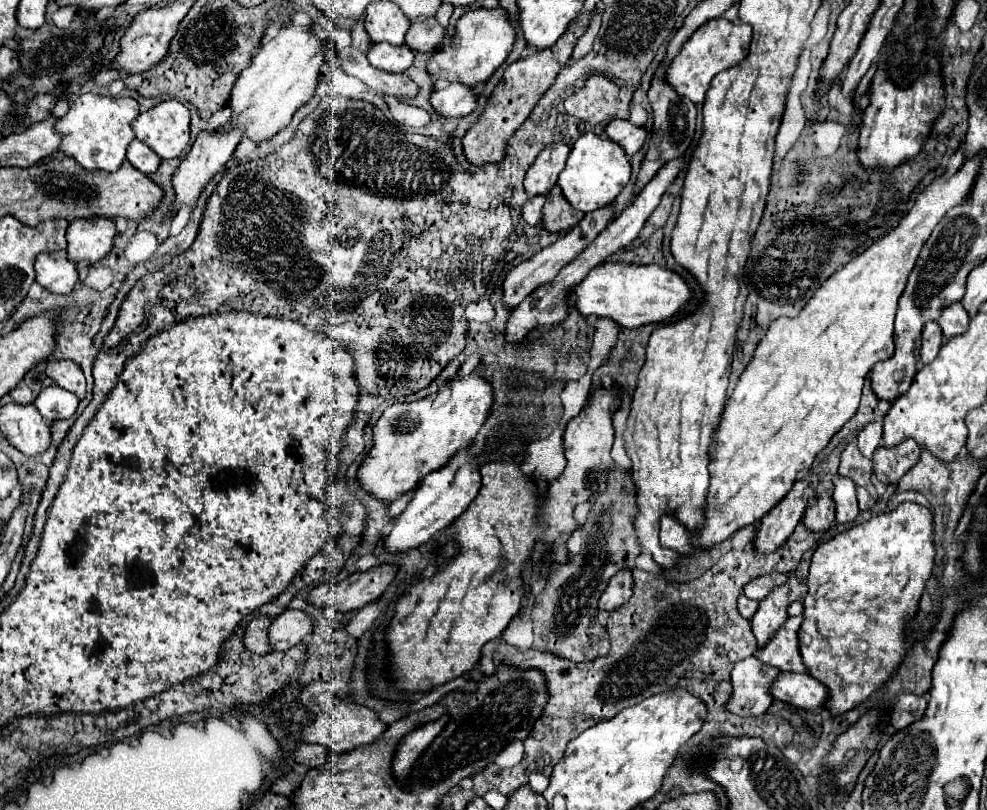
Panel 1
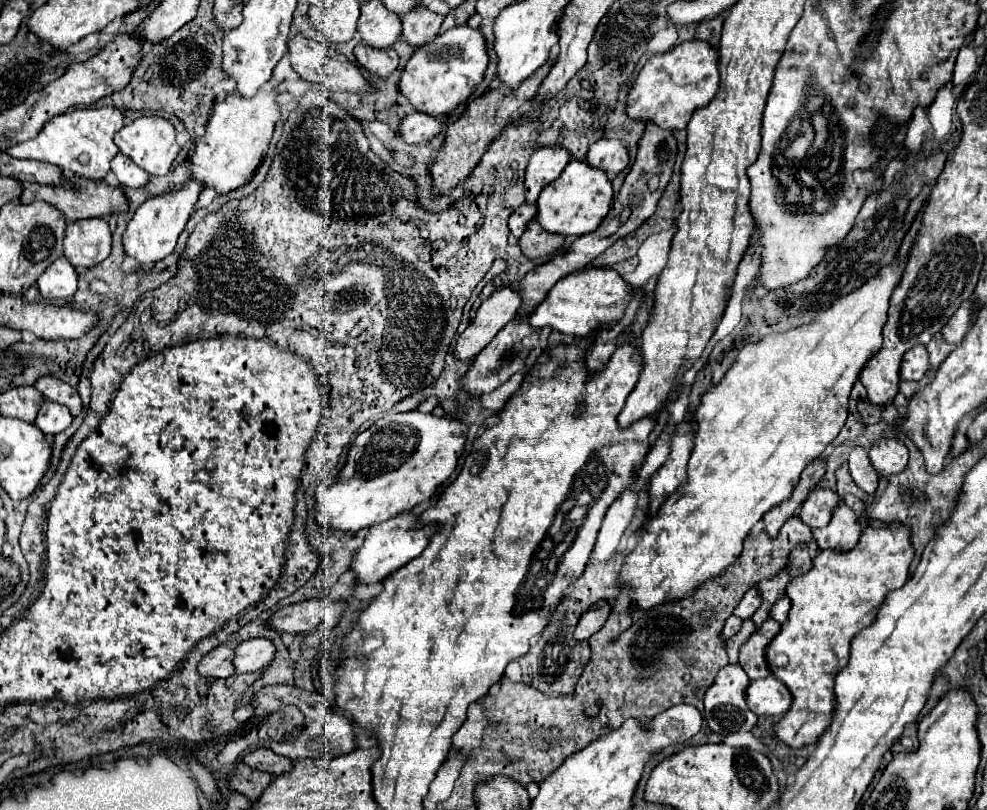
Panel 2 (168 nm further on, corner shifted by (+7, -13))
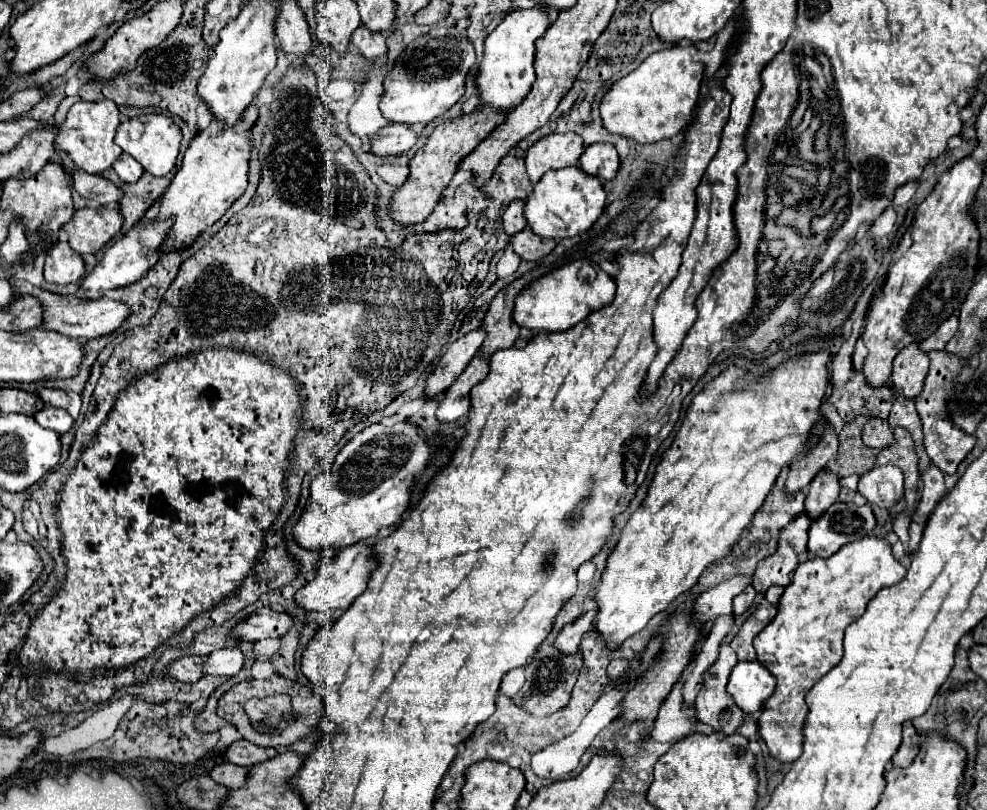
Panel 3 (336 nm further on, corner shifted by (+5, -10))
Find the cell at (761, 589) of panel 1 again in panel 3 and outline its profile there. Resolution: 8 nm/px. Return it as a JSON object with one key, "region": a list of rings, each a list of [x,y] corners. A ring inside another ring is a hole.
{"region":[[[748,584],[748,586],[744,588],[744,592],[734,598],[734,614],[740,616],[740,614],[748,612],[750,606],[752,606],[752,602],[754,602],[754,598],[756,598],[756,590],[754,590],[752,584]]]}

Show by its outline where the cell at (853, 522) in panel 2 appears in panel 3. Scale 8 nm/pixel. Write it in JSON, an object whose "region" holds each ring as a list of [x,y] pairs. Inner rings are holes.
{"region":[[[834,502],[822,518],[816,518],[810,526],[808,550],[820,558],[830,558],[836,554],[844,544],[856,542],[868,536],[874,528],[876,520],[872,508]]]}

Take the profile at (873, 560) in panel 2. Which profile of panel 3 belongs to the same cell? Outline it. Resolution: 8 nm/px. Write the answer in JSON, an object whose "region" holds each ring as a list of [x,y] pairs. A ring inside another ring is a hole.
{"region":[[[868,534],[862,540],[850,542],[838,550],[838,554],[830,558],[814,558],[802,562],[796,572],[792,582],[786,586],[782,600],[778,604],[778,614],[774,620],[754,638],[754,648],[758,654],[758,662],[766,666],[778,680],[776,692],[772,698],[766,702],[758,724],[760,724],[760,734],[766,740],[770,754],[780,760],[780,762],[794,762],[802,754],[802,734],[804,734],[804,722],[808,714],[806,706],[806,694],[808,690],[824,676],[828,674],[844,656],[842,650],[842,638],[846,626],[850,626],[856,618],[860,618],[868,606],[868,602],[882,590],[892,584],[898,584],[906,576],[906,568],[900,564],[900,560],[892,554],[892,546],[888,540],[878,538],[874,534]]]}

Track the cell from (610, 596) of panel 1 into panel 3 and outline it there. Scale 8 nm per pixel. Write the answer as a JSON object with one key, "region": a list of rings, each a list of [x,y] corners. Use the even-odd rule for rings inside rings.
{"region":[[[594,608],[594,610],[590,610],[590,612],[584,612],[584,614],[578,616],[572,624],[568,624],[566,628],[562,628],[562,632],[558,634],[554,646],[556,646],[558,650],[562,650],[564,654],[574,654],[574,652],[578,650],[578,646],[580,646],[582,636],[590,630],[596,614],[598,614],[598,608]]]}

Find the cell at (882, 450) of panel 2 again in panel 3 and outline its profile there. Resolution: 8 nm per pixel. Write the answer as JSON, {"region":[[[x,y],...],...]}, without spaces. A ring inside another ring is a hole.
{"region":[[[872,418],[872,420],[866,422],[866,426],[862,430],[862,440],[870,448],[884,450],[886,446],[890,446],[894,442],[894,432],[892,432],[892,428],[888,426],[886,420]]]}

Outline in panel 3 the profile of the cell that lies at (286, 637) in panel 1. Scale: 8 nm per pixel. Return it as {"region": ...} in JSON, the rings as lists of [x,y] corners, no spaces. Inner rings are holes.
{"region":[[[236,646],[232,648],[220,648],[220,650],[214,650],[206,664],[204,664],[204,672],[206,674],[212,674],[212,676],[236,676],[242,668],[244,668],[244,652]]]}

